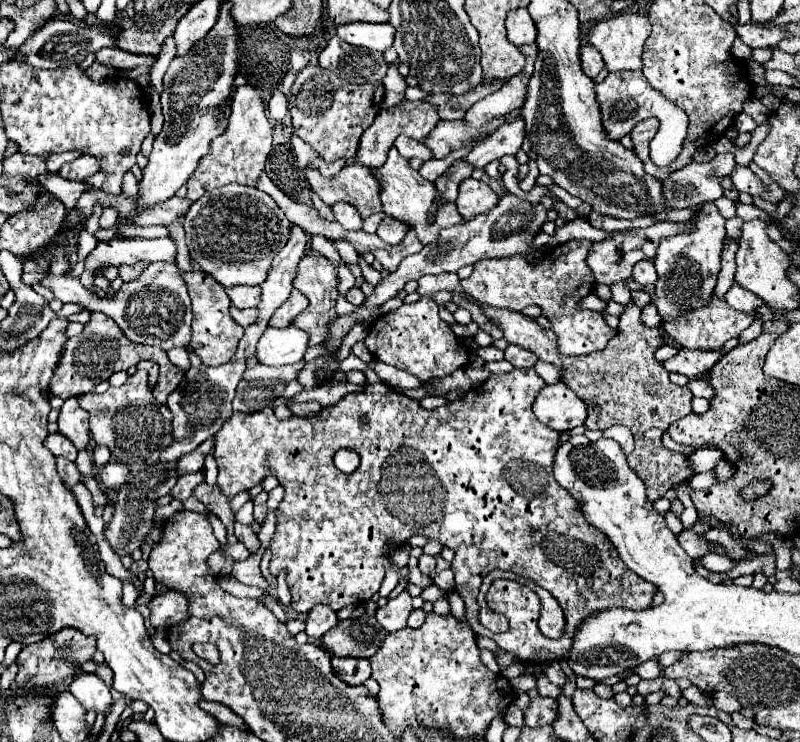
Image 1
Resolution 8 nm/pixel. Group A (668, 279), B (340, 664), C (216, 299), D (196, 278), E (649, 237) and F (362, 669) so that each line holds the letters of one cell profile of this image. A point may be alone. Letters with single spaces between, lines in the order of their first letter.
A
B F
C D
E

